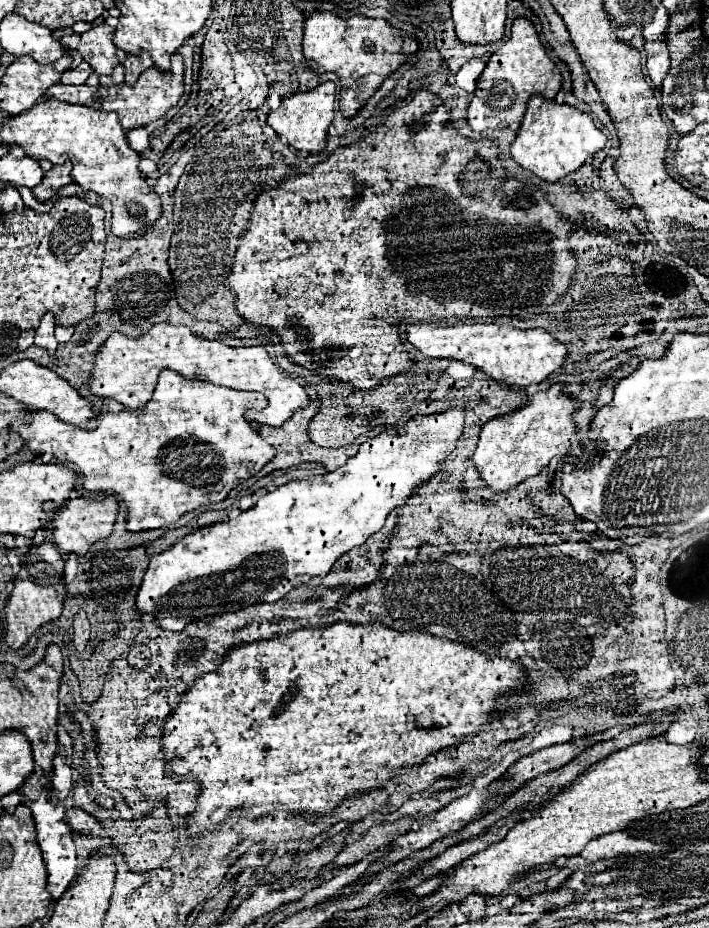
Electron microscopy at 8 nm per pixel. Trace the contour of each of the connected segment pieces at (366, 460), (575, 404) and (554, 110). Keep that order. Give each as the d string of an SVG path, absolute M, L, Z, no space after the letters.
M451 408L433 416L417 416L407 424L401 436L395 432L381 432L379 436L365 440L359 446L359 452L351 456L345 466L323 476L287 482L259 498L253 508L241 512L235 520L197 528L169 550L151 558L143 584L135 596L137 610L141 614L153 614L155 622L163 630L181 632L197 618L237 612L261 602L277 602L291 588L305 584L313 576L325 576L337 558L351 548L361 546L371 534L381 530L387 514L395 506L405 504L417 484L439 472L439 462L443 462L455 448L461 430L461 408Z
M555 382L549 390L527 396L527 402L521 404L511 416L495 416L481 426L477 450L471 460L475 462L479 476L495 492L505 492L525 478L539 474L541 468L553 460L553 456L573 454L589 460L589 452L585 452L577 440L577 426L573 422L573 414L581 408L581 402L563 392L563 388L565 384Z
M535 94L529 100L525 118L517 132L515 142L511 144L511 156L517 164L531 170L547 182L557 182L569 172L577 170L587 162L595 152L599 152L607 142L607 136L593 124L591 116L573 108L569 104L557 104Z

